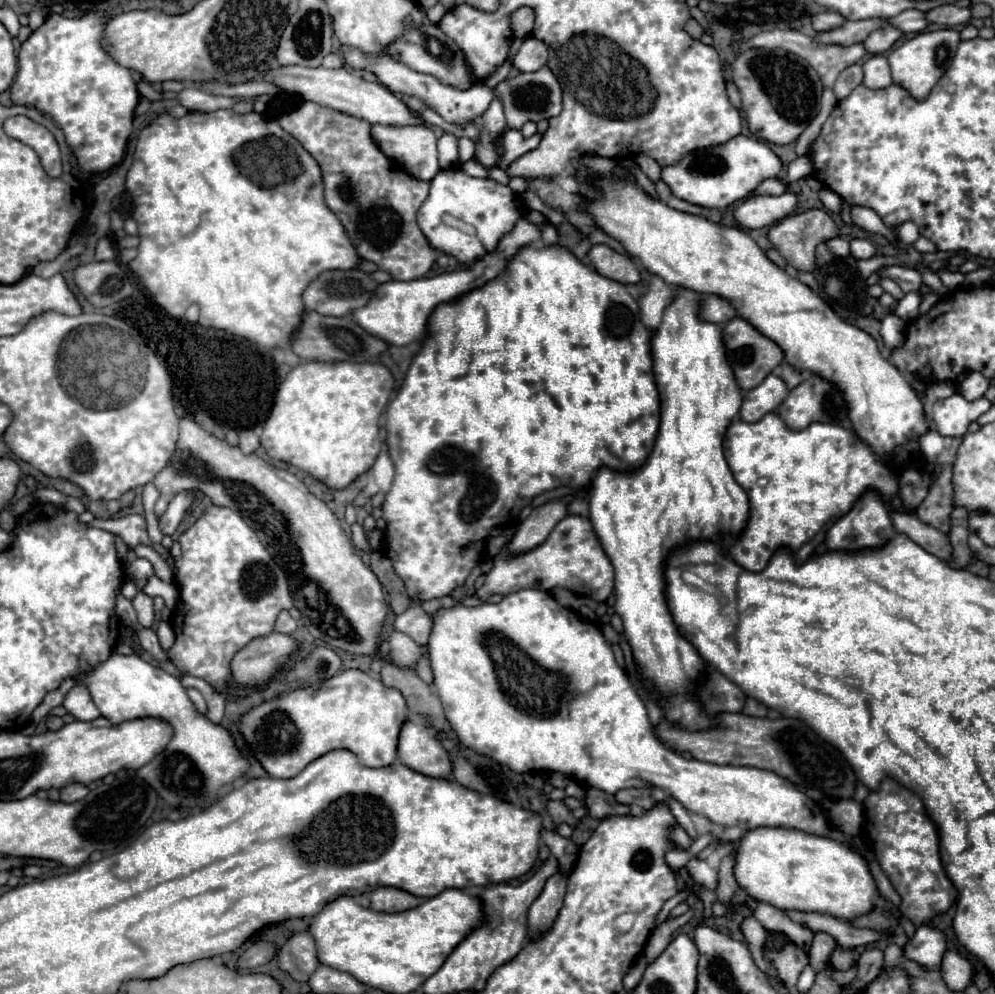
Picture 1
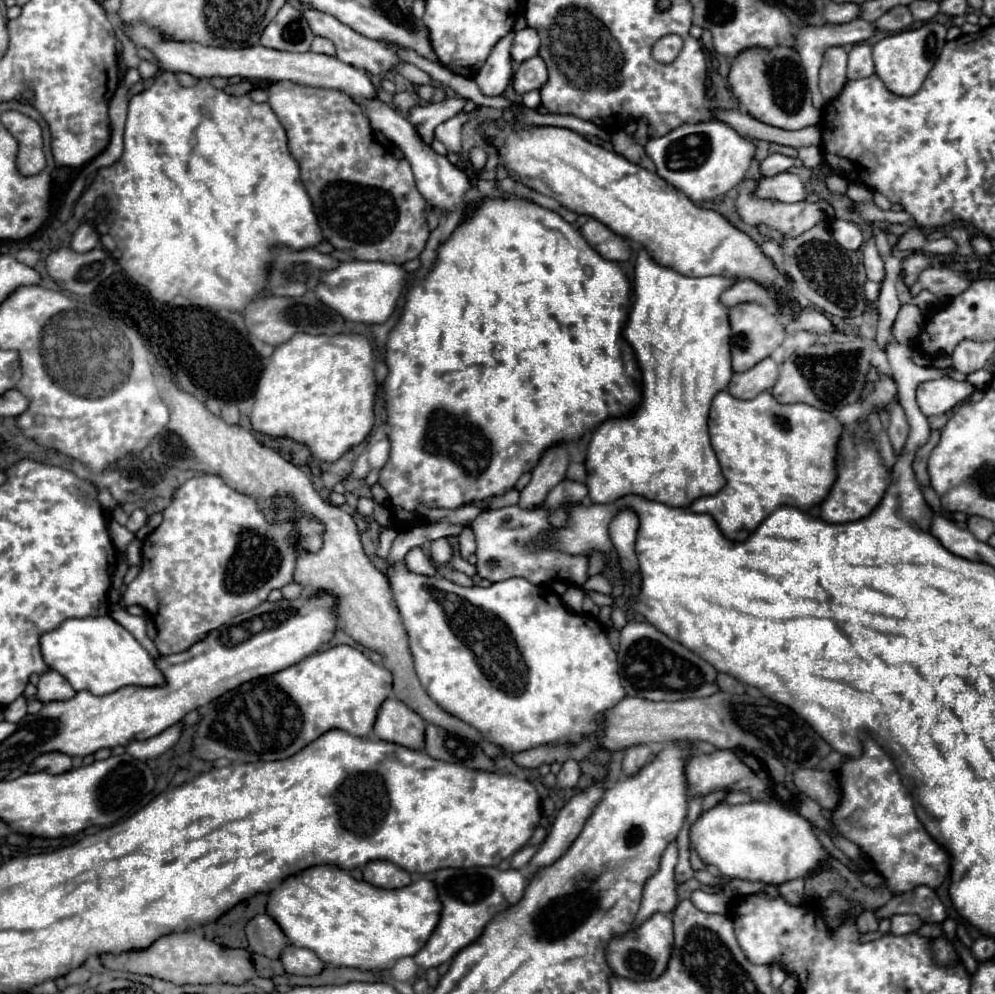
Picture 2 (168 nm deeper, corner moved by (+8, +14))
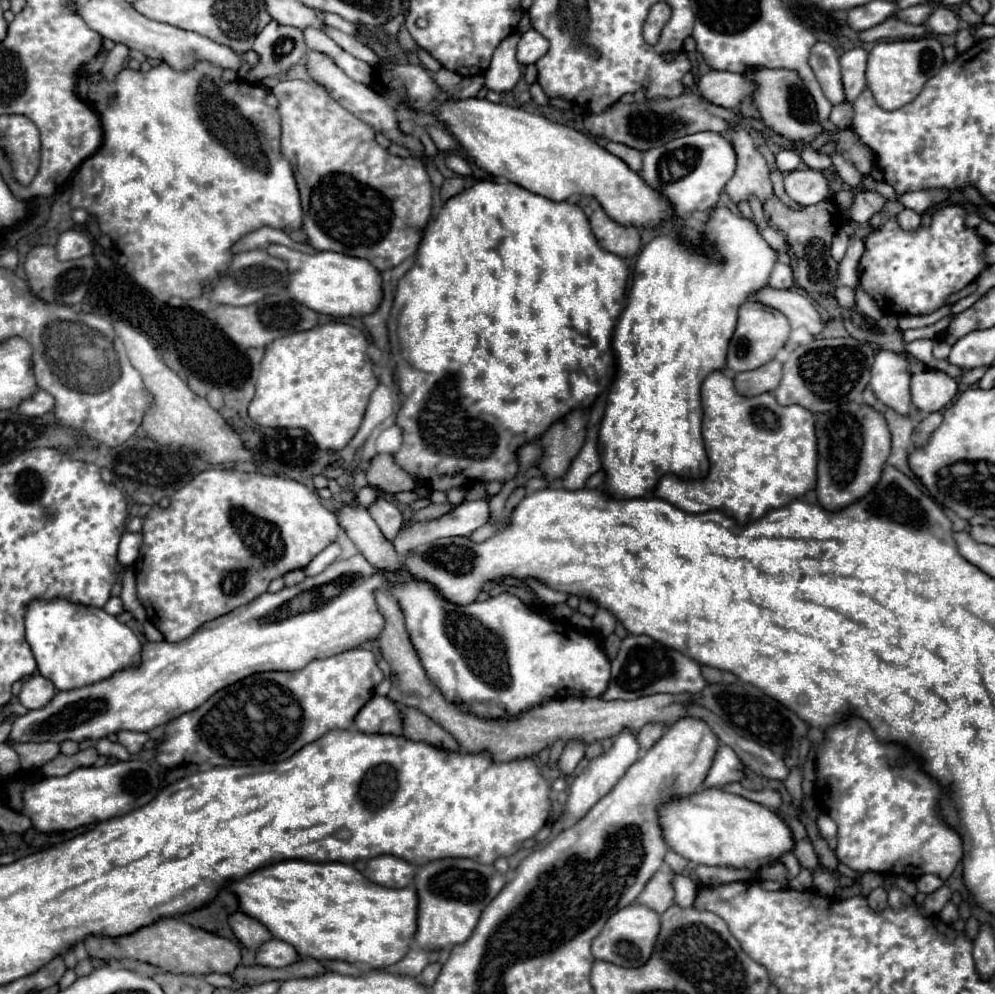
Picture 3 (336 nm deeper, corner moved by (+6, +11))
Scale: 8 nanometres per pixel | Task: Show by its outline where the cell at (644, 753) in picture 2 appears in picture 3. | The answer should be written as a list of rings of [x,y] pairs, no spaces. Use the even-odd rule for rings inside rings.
[[[648,723],[648,725],[644,725],[640,729],[640,733],[638,733],[638,741],[640,741],[642,749],[650,749],[662,737],[664,729],[666,727],[662,723]]]

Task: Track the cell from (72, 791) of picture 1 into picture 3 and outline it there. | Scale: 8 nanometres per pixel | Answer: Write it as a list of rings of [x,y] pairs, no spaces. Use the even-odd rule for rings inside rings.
[[[6,739],[6,745],[10,745],[18,753],[20,765],[24,769],[40,769],[42,765],[46,765],[48,761],[52,761],[60,753],[58,743],[54,743],[54,741],[44,741],[44,743],[18,743],[18,741]]]

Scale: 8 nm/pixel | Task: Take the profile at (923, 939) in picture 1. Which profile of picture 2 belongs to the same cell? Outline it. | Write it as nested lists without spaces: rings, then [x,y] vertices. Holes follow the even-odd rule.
[[[918,886],[910,894],[894,896],[886,906],[876,910],[878,920],[884,920],[892,914],[914,914],[924,924],[942,924],[946,918],[946,910],[938,896],[928,886]]]

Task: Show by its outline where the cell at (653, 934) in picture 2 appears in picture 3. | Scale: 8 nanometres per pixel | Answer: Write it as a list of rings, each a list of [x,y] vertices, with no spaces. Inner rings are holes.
[[[632,903],[620,911],[616,911],[604,925],[604,929],[592,939],[592,955],[596,959],[612,961],[616,965],[644,965],[648,961],[648,953],[652,953],[652,945],[656,943],[656,933],[660,931],[660,915],[640,903]]]

